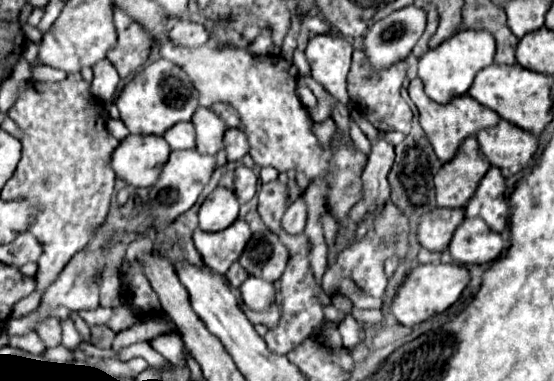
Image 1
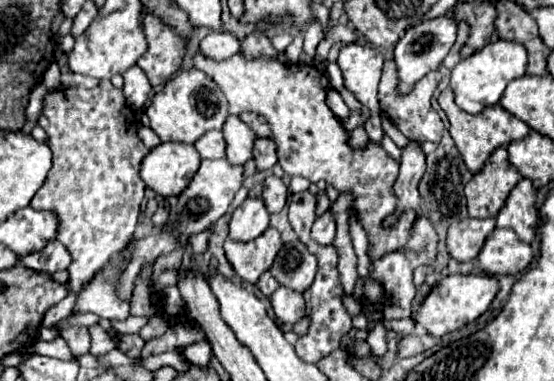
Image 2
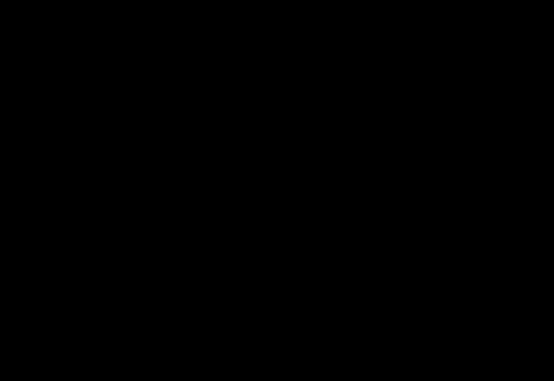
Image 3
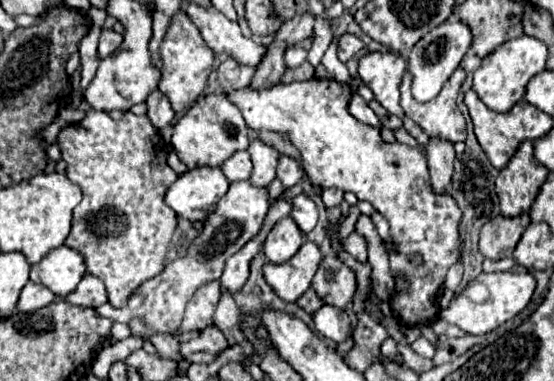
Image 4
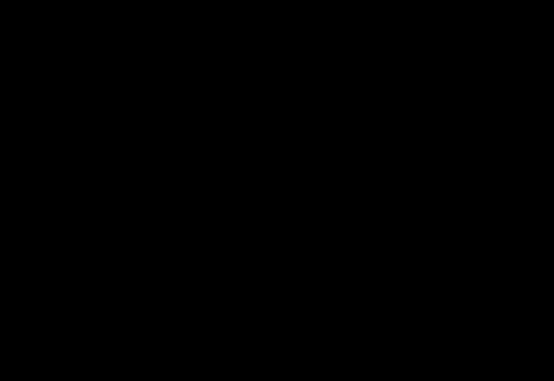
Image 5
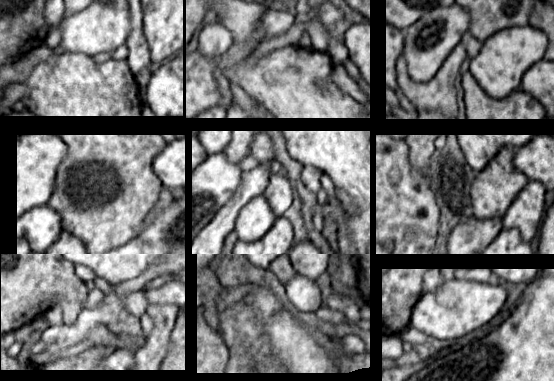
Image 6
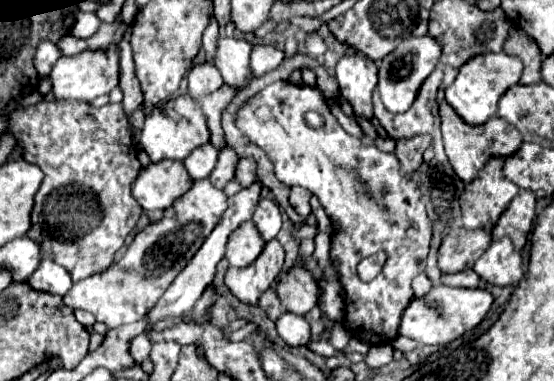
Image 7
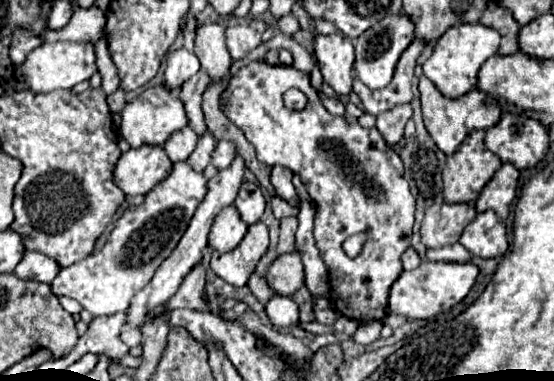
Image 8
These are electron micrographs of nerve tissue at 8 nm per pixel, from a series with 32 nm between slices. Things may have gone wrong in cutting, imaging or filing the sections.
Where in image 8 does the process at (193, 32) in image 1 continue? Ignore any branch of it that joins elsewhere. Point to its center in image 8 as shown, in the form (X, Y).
(181, 65)

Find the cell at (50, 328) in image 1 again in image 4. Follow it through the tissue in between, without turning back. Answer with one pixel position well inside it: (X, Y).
(118, 373)

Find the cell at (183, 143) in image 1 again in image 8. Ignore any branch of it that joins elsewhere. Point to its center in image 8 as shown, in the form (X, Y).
(178, 148)

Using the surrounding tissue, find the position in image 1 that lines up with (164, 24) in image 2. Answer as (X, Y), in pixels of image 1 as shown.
(133, 15)

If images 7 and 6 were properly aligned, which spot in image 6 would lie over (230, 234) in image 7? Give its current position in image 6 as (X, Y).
(240, 209)

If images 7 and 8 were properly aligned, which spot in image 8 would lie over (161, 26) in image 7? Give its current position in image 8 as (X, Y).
(137, 12)

